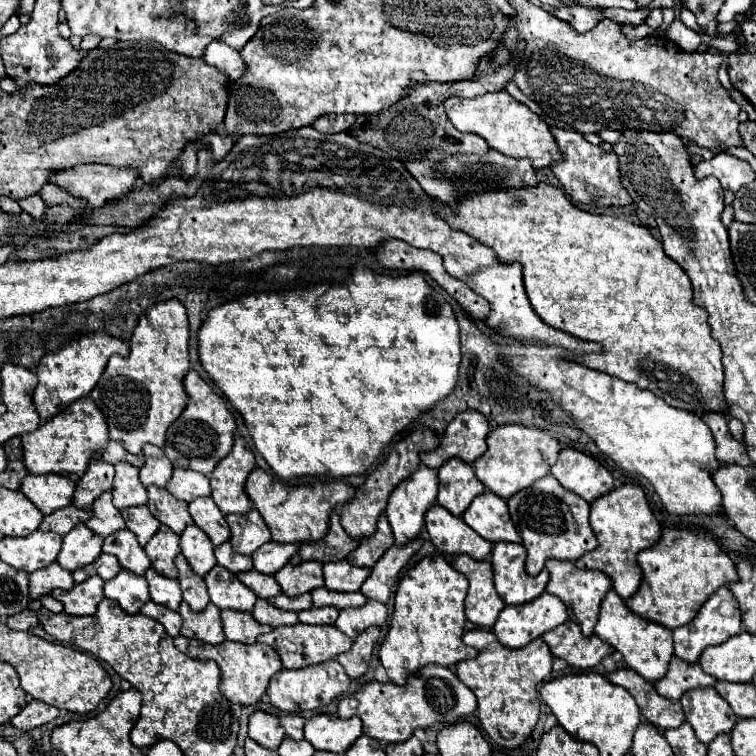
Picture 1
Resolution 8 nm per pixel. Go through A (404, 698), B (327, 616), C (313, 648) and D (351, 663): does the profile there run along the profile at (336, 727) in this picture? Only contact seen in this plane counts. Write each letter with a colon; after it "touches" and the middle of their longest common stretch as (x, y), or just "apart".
A: touches (353, 716)
B: apart
C: apart
D: apart

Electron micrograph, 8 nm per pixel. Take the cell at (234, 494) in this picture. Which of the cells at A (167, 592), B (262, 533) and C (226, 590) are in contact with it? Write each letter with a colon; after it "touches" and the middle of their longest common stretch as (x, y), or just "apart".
A: apart
B: touches (239, 513)
C: apart

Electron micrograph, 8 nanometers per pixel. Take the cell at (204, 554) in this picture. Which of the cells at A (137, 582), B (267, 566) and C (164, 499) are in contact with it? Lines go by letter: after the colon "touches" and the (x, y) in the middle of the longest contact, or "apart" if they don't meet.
A: apart
B: apart
C: touches (185, 528)

